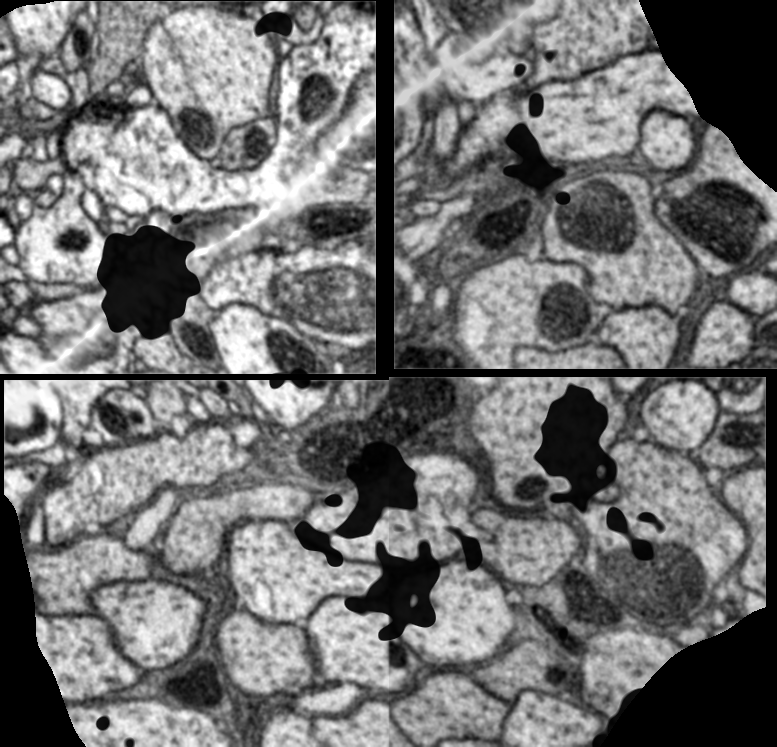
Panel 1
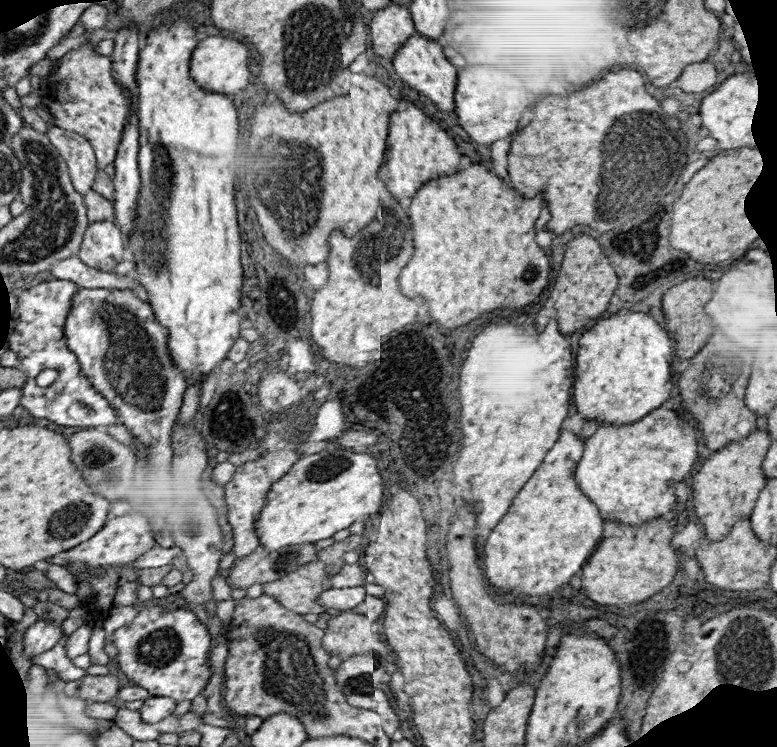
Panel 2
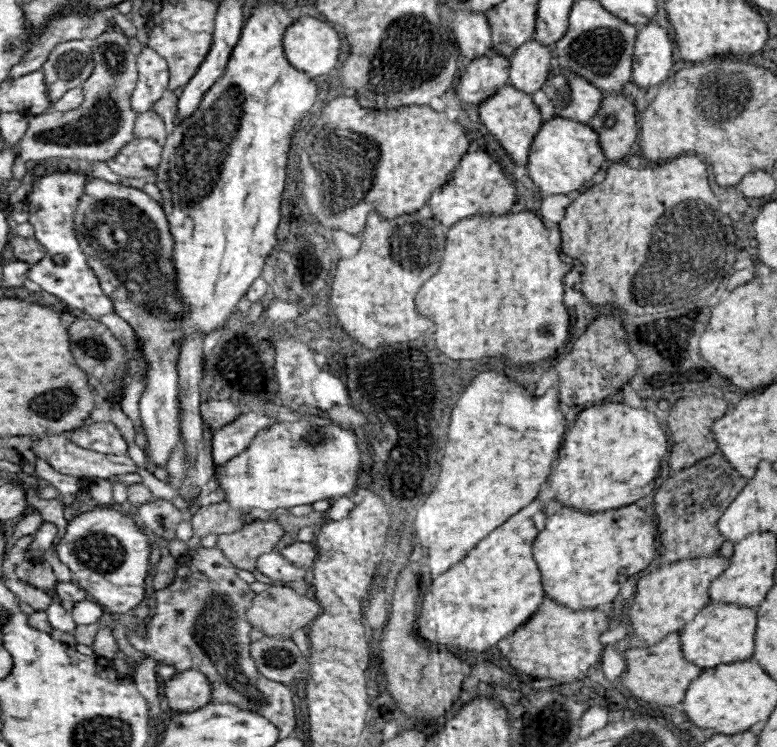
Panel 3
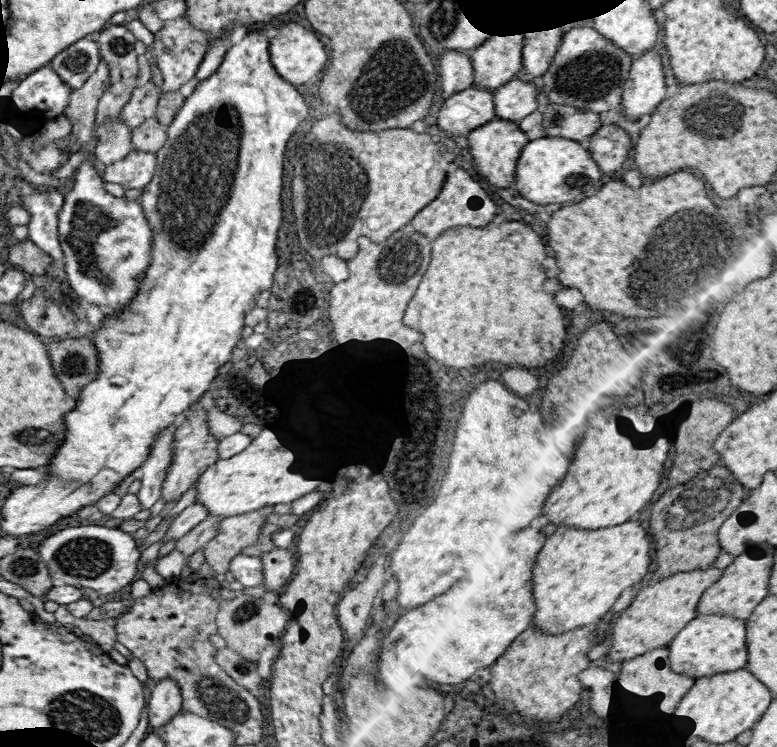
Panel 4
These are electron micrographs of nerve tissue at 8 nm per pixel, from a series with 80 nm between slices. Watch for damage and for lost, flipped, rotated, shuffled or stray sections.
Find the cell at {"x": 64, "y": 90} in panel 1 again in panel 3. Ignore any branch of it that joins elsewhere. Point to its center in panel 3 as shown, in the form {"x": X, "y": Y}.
{"x": 8, "y": 501}

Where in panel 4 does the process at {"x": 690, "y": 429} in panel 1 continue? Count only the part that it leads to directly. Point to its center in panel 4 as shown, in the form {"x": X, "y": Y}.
{"x": 553, "y": 171}

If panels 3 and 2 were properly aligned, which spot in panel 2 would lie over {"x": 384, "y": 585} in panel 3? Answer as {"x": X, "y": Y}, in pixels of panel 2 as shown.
{"x": 436, "y": 566}

